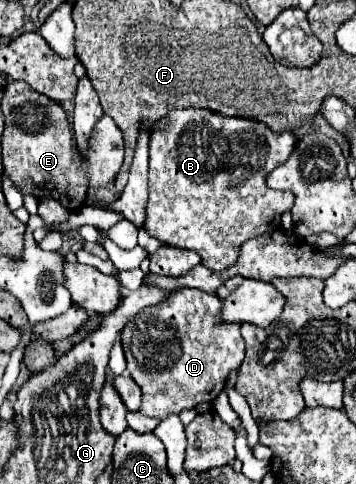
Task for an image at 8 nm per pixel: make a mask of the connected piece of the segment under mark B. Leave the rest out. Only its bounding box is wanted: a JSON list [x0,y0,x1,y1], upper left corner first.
[144,108,296,272]

